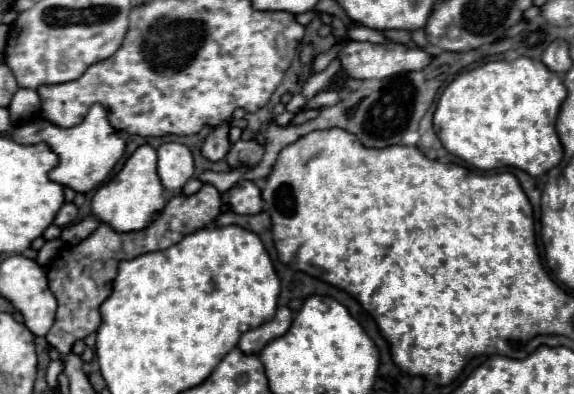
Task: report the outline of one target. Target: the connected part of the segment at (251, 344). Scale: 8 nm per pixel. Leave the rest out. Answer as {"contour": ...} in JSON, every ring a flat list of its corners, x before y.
{"contour":[[280,305,276,317,252,331,246,331,240,337,238,347,244,353,260,353,260,349,264,349,266,343,270,343,276,337,282,337,290,329,290,325,292,325,292,309,286,305]]}

